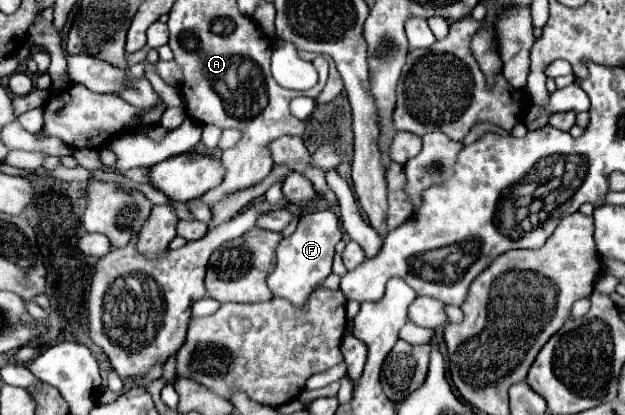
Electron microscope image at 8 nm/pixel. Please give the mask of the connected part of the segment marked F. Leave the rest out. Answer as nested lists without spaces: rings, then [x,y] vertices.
[[[319,210],[319,212],[311,212],[311,214],[305,214],[301,216],[299,220],[299,226],[297,230],[289,236],[289,238],[283,238],[277,246],[277,262],[275,262],[275,268],[273,272],[267,276],[267,284],[273,292],[273,296],[277,298],[283,298],[287,302],[291,302],[293,306],[297,308],[303,308],[309,294],[321,286],[321,282],[331,274],[331,264],[333,264],[333,254],[335,254],[335,244],[343,238],[343,230],[341,230],[341,224],[339,224],[339,216],[333,212],[333,210]]]

